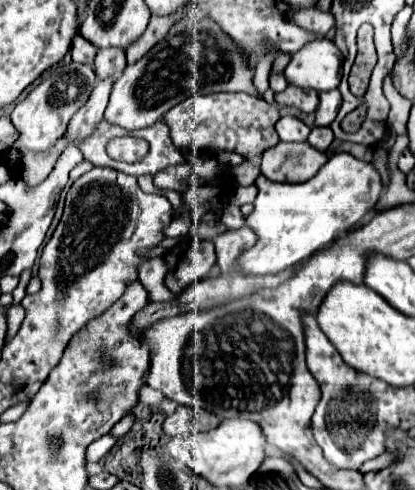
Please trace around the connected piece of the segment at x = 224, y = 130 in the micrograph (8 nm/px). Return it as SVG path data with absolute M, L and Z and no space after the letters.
M246 92L190 96L188 100L174 106L164 116L164 120L170 128L170 138L178 150L190 150L194 144L198 144L202 154L216 156L218 152L236 152L242 154L248 162L260 162L262 152L278 144L278 134L274 130L276 122L280 120L278 108Z

